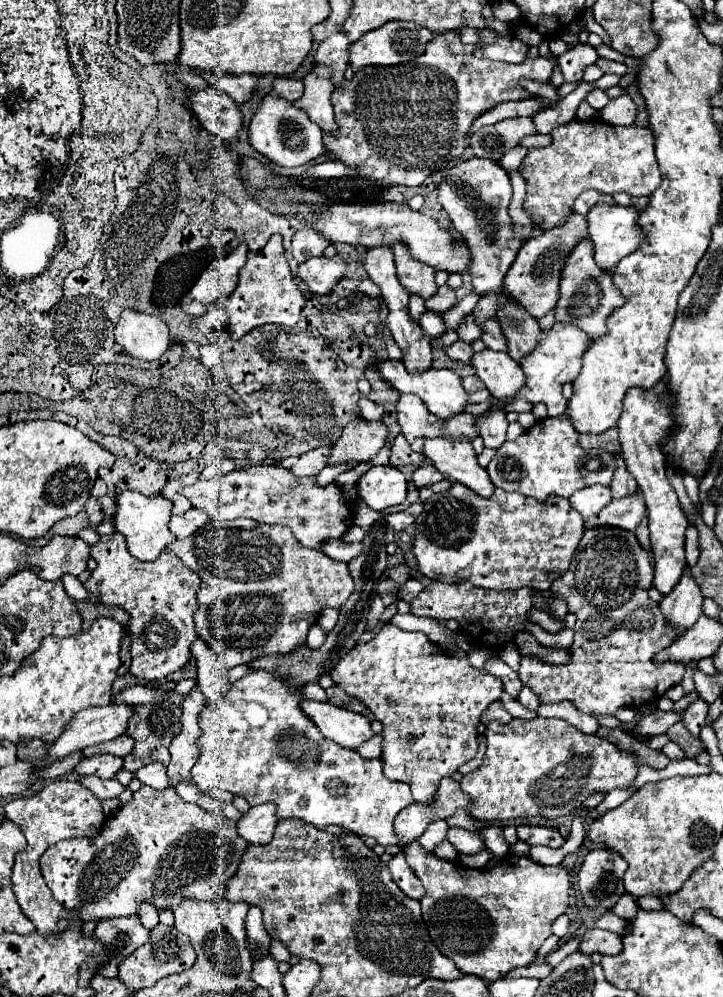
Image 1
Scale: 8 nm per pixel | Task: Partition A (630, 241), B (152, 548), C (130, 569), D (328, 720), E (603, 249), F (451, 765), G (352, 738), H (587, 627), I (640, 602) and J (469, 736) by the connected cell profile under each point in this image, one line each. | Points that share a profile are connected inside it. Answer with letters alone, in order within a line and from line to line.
A E
B
C
D G
F J
H I

